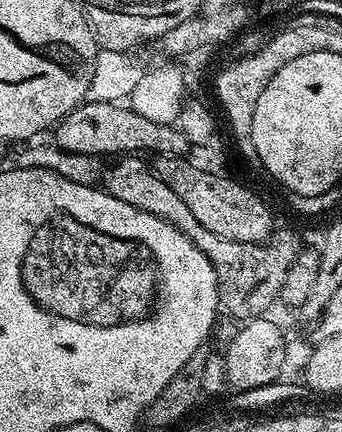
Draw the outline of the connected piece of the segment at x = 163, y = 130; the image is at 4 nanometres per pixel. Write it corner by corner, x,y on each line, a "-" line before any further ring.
86,100
57,122
51,136
57,148
68,153
82,153
90,159
95,153
137,155
145,151
141,149
151,149
155,155
185,155
191,149
187,135
183,135
176,124
151,123
151,119
143,119
143,115
125,103

